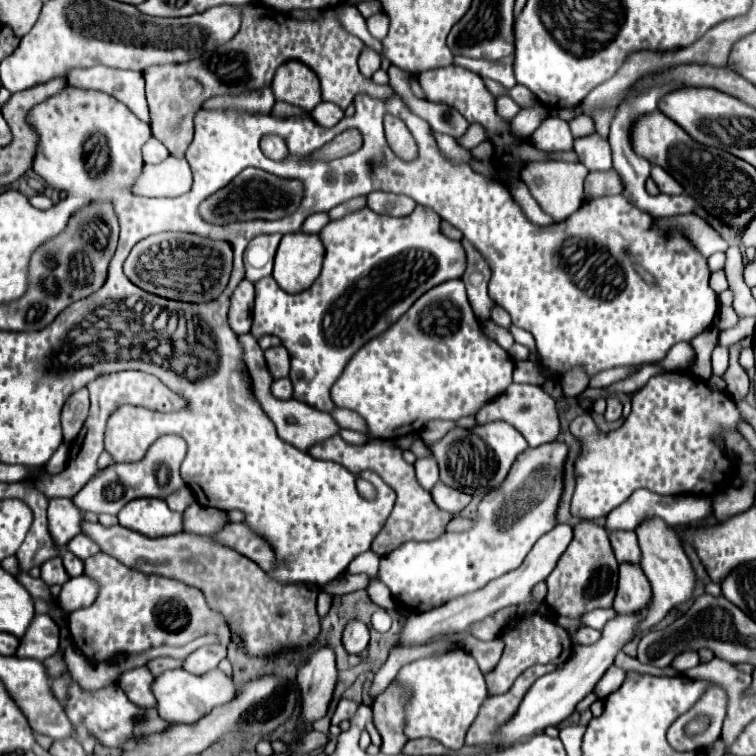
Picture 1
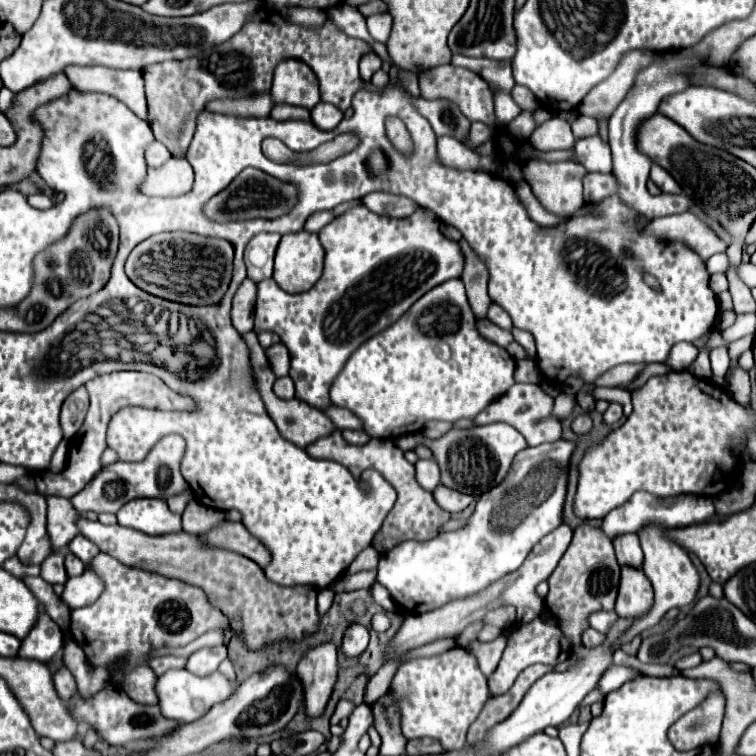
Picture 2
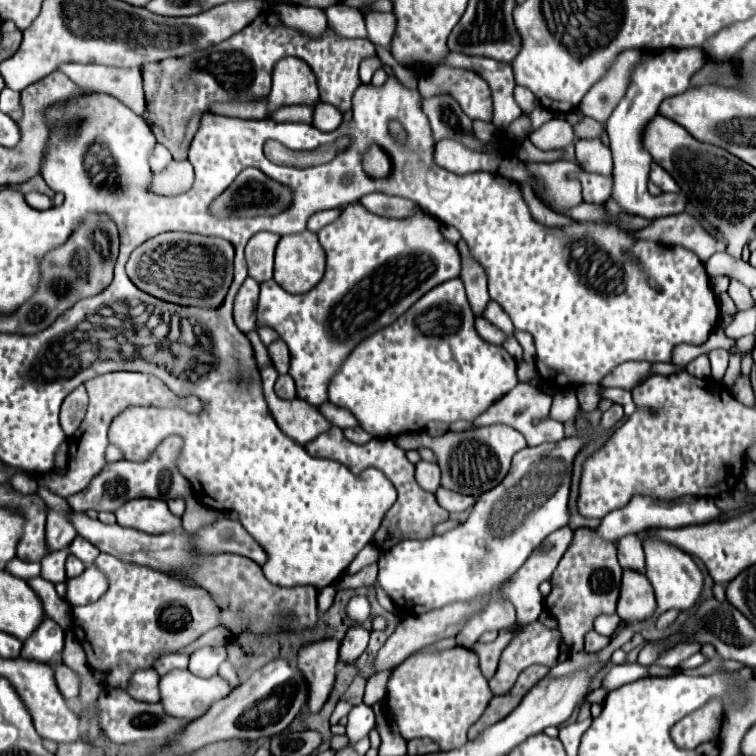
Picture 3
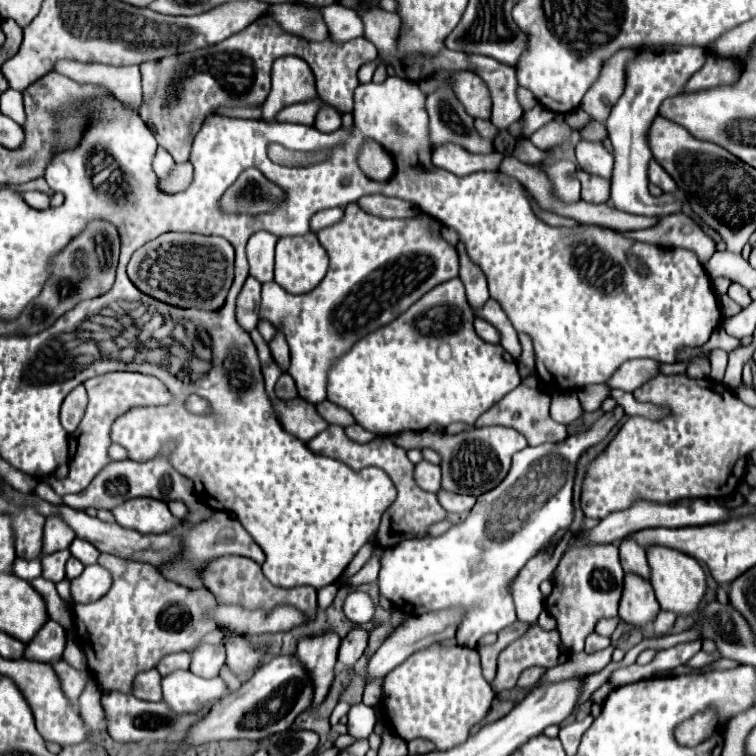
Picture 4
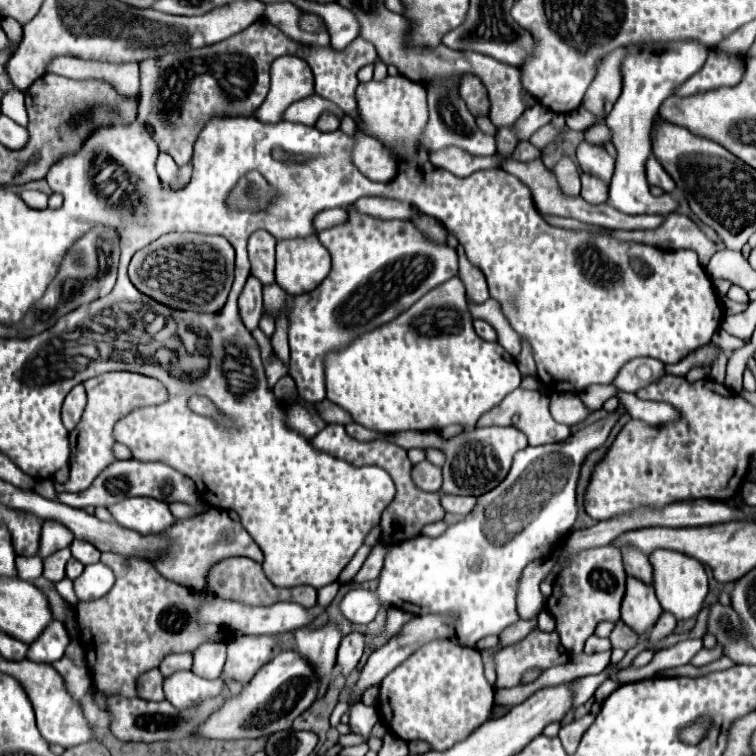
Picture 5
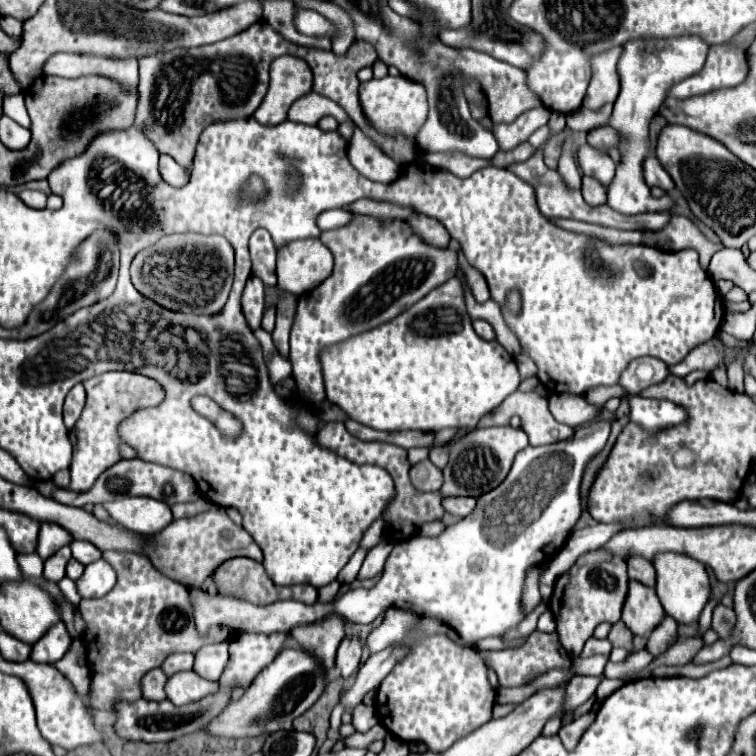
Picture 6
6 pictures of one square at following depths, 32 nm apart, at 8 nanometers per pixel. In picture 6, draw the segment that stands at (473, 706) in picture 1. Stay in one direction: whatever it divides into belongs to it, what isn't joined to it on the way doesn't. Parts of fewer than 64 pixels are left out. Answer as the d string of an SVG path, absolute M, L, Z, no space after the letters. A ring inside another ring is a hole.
M420 634L410 644L410 652L402 660L398 660L392 672L384 678L374 700L378 722L388 732L404 742L424 742L430 752L448 750L460 736L466 736L468 732L492 720L494 704L496 690L488 682L486 664L480 660L474 648L456 644L446 634Z

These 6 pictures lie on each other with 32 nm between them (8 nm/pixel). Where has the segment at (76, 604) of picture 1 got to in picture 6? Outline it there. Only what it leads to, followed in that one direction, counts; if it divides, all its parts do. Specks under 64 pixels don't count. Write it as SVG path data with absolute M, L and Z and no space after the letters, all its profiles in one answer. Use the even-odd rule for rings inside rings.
M104 558L88 564L84 574L80 576L80 580L76 580L76 586L78 586L78 592L82 594L82 598L88 598L88 596L100 598L114 584L116 584L116 570Z

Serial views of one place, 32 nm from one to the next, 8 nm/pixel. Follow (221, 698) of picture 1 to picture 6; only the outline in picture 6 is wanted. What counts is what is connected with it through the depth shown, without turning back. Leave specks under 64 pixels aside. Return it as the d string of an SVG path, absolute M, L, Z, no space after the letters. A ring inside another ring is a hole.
M194 670L178 672L178 674L170 676L168 684L166 684L166 694L176 706L196 702L196 700L208 696L208 692L214 692L214 690L216 690L216 682L204 680Z

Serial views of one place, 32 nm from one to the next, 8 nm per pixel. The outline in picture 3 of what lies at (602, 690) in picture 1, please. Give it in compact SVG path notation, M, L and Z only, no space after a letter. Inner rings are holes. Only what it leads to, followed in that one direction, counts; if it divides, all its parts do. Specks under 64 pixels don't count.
M622 664L622 666L614 666L610 670L610 674L604 678L602 686L606 690L616 690L624 684L636 682L638 678L646 678L650 676L650 666L640 666L640 664Z

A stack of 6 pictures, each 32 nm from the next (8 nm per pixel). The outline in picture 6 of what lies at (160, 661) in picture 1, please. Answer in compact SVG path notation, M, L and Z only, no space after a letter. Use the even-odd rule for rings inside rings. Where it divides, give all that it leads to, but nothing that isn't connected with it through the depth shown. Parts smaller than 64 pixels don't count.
M170 654L164 664L162 664L162 670L172 676L176 672L182 672L182 670L192 670L194 666L194 654Z

